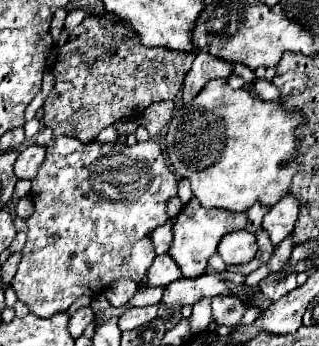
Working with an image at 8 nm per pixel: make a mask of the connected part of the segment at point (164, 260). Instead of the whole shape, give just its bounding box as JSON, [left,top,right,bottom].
[145,254,179,286]

